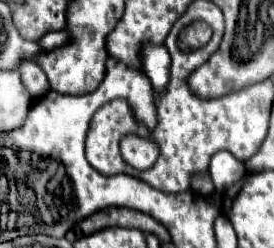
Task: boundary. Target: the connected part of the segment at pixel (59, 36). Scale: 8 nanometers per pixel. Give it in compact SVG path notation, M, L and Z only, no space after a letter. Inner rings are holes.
M53 31L53 33L49 33L49 35L43 35L39 41L37 41L37 45L39 47L43 47L45 51L49 51L49 49L55 49L55 47L59 47L59 45L65 45L67 43L67 31Z

